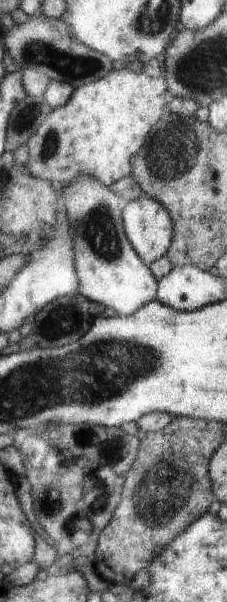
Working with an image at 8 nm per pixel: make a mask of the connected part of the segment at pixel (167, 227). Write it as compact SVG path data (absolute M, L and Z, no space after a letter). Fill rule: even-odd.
M142 194L126 202L123 217L127 237L148 267L167 254L173 224L163 203Z

